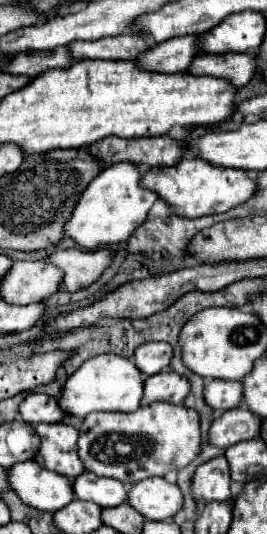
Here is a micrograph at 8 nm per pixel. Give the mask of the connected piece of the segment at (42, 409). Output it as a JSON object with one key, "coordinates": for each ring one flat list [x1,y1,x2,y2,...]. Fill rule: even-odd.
{"coordinates":[[28,394,26,400,20,406,20,416,30,422,30,424,40,424,40,422,64,422,68,416,62,412,58,398,48,396,48,394]]}

